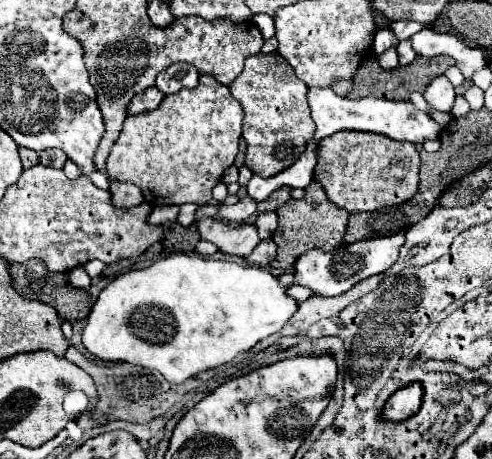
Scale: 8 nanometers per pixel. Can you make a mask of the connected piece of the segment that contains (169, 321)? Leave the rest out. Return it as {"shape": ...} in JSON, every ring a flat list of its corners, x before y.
{"shape":[[177,253,145,269,115,277,101,291,87,317,83,345,103,361,141,365,159,371,169,383,183,383,201,371,229,363,235,355,253,349,261,339,281,331,297,307,299,303,287,295,287,287,281,287,279,279,263,267]]}

